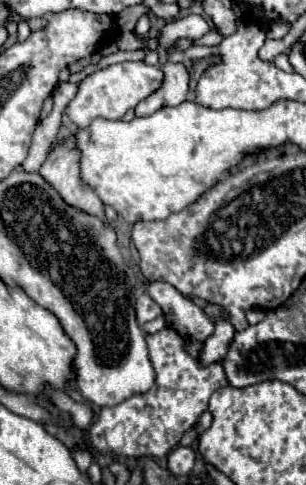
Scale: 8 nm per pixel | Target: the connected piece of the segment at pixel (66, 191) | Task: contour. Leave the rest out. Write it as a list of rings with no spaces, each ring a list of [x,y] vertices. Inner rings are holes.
[[[70,134],[66,140],[54,146],[46,162],[42,164],[40,174],[60,192],[64,202],[106,220],[102,202],[98,200],[98,196],[94,196],[94,192],[90,192],[90,188],[86,188],[86,184],[82,184],[78,160],[80,156],[78,148],[74,148],[74,134]]]

